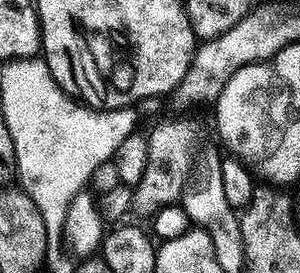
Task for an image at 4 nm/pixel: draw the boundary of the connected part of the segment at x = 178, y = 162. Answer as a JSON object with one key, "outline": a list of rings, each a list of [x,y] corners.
{"outline":[[[160,121],[152,130],[147,130],[146,136],[146,169],[133,188],[130,209],[133,214],[151,219],[162,207],[179,202],[180,192],[190,172],[190,156],[194,148],[192,149],[192,133],[184,121]]]}

